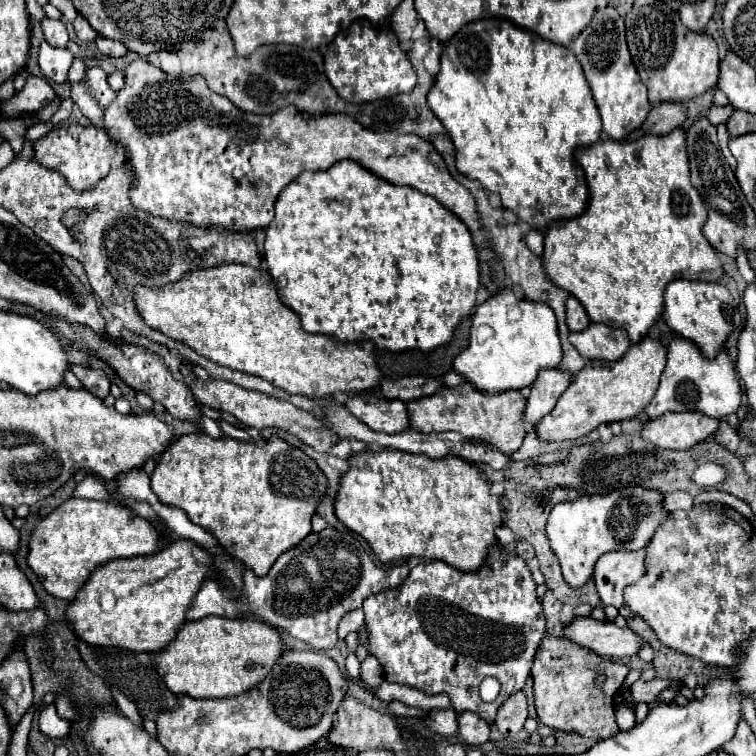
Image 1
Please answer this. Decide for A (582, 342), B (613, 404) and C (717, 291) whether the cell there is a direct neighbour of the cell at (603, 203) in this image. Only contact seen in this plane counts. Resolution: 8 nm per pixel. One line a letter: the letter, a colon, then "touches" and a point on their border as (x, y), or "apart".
A: touches (614, 326)
B: touches (639, 342)
C: touches (685, 279)

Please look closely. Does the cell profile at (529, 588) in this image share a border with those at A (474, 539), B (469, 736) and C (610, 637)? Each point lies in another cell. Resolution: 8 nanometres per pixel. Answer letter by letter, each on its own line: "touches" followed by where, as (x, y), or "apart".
A: touches (458, 567)
B: touches (477, 715)
C: apart

